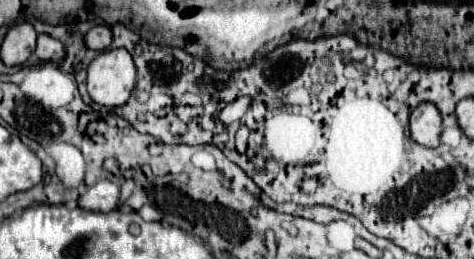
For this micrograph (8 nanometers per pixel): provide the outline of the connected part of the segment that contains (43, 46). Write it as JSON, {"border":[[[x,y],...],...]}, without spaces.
{"border":[[[40,34],[38,44],[36,44],[36,56],[44,62],[62,62],[64,46],[60,40],[56,40],[48,34]]]}

